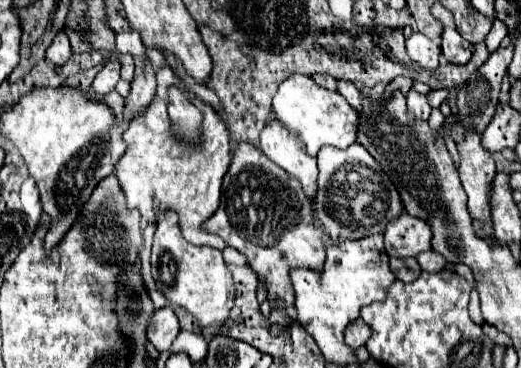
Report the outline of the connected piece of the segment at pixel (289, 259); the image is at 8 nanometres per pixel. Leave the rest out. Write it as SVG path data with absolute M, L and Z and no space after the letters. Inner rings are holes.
M239 143L229 171L223 177L221 205L203 225L203 229L219 235L229 247L247 257L249 267L267 287L267 301L283 301L283 307L271 309L271 325L295 321L287 313L295 305L289 273L293 269L323 271L325 243L313 241L315 231L325 235L333 245L341 245L345 239L357 241L385 233L387 223L403 213L397 189L363 145L353 143L345 151L335 147L321 149L317 167L317 195L309 199L301 183L267 159L259 147Z

